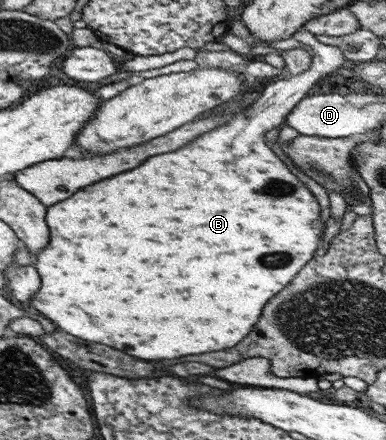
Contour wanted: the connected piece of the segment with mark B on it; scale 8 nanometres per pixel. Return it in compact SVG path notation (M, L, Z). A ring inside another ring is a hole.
M313 39L313 44L309 46L313 52L309 68L299 75L283 75L271 79L263 85L259 98L244 110L239 110L234 114L229 122L222 126L217 126L191 142L187 142L181 150L159 154L147 158L143 164L139 164L133 170L121 172L117 176L105 178L101 182L83 186L69 198L57 202L55 206L51 204L45 214L45 222L49 228L49 242L45 248L37 254L35 258L35 270L41 278L41 286L37 294L29 298L27 304L37 312L43 314L47 320L51 320L59 330L97 344L111 346L115 350L121 350L129 356L135 356L139 360L167 360L167 358L179 358L179 356L189 356L189 354L203 354L203 352L215 352L223 348L235 346L249 330L251 326L259 320L263 306L271 296L275 296L289 280L297 274L297 268L311 260L315 250L319 249L322 239L320 238L320 208L315 197L305 187L301 181L295 178L287 167L269 150L265 145L265 132L281 127L285 116L305 97L305 93L310 90L321 79L336 70L339 66L349 65L343 58L341 50L335 46L327 46L318 43Z

